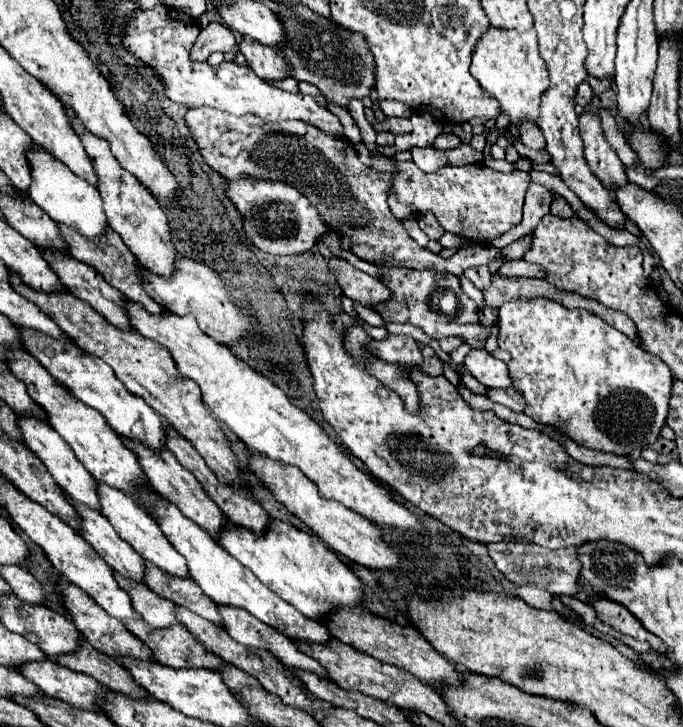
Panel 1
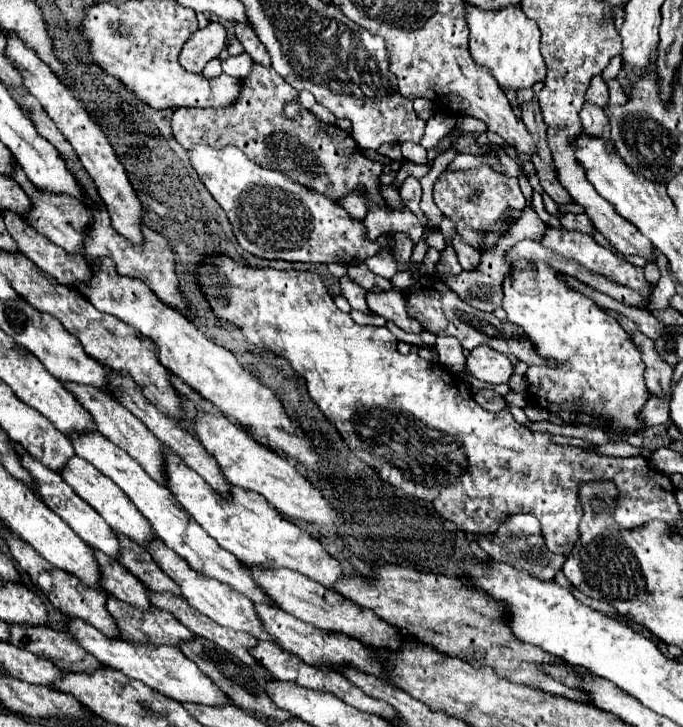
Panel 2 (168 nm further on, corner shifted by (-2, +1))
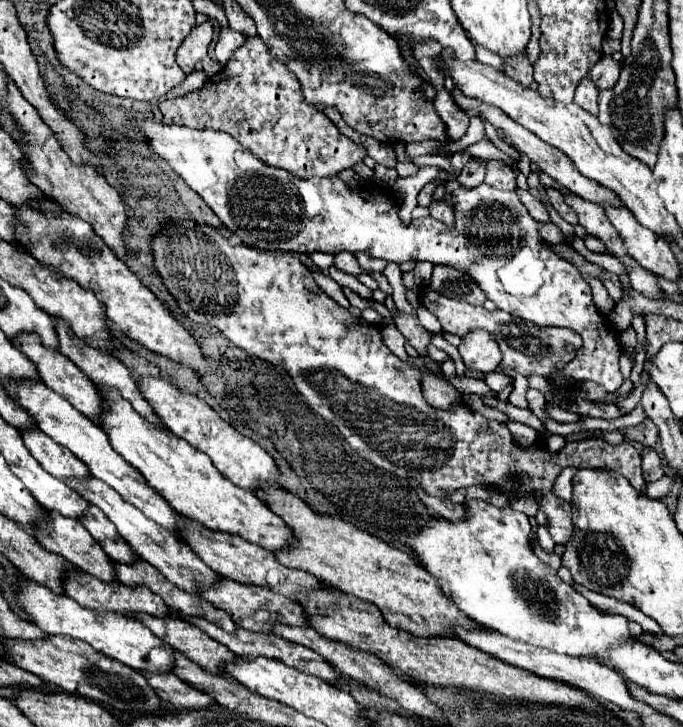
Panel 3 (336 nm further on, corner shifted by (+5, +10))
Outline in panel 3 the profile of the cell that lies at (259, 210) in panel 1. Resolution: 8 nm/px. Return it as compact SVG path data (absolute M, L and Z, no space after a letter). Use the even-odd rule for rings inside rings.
M155 122L137 124L143 130L145 138L149 140L155 154L165 158L171 168L193 188L207 206L219 216L219 220L241 238L245 246L261 248L265 252L329 252L339 254L341 250L347 252L367 252L375 258L385 258L391 262L407 262L407 260L427 260L433 264L453 266L457 270L467 272L487 294L489 300L497 304L497 308L519 316L527 322L533 322L541 328L547 326L565 326L575 330L583 336L583 346L577 350L577 356L561 370L563 376L583 382L591 380L603 386L605 390L619 390L623 384L623 376L619 370L619 358L623 354L619 334L611 330L609 322L597 312L591 288L579 270L569 264L567 260L559 258L543 238L539 238L537 228L539 224L529 216L523 202L517 198L515 192L503 192L481 184L477 188L457 188L453 192L453 206L455 206L455 226L449 228L431 216L413 220L405 226L399 218L397 202L381 188L373 184L363 184L359 190L345 186L337 176L333 178L297 178L283 168L273 168L255 158L249 150L245 150L231 134L217 132L217 130L193 130L187 126L167 126Z

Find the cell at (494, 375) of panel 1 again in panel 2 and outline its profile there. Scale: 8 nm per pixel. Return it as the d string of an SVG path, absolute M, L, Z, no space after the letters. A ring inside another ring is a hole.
M480 345L468 355L468 371L478 381L486 381L492 385L508 383L512 375L512 363L506 355L494 351L488 345Z

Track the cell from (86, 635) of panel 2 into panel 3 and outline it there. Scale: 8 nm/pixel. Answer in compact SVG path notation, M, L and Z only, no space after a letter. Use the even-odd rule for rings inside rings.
M35 582L23 584L17 600L19 606L33 618L33 622L47 634L63 634L75 640L83 640L91 644L95 650L103 652L105 656L115 658L137 672L155 672L155 674L173 672L175 648L169 646L167 642L161 642L161 638L153 636L153 632L147 630L147 626L143 626L135 618L121 618L117 614L107 614L107 612L95 616L91 610L79 606L69 596L57 596L49 588L39 586Z

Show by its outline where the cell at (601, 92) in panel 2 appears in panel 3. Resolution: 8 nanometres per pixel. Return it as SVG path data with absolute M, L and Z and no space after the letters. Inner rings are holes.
M603 56L595 66L593 70L589 70L589 78L595 82L595 86L599 90L605 90L605 88L613 88L617 78L619 78L619 72L621 72L621 66L619 62L615 62L611 56Z

